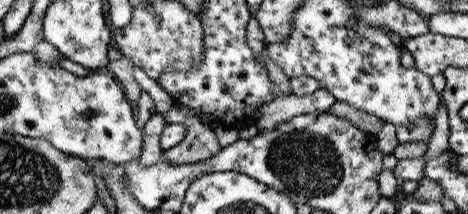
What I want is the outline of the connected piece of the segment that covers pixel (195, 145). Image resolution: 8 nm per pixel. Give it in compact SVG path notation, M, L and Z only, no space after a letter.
M173 104L163 117L166 123L183 123L189 130L179 145L162 151L163 161L170 165L195 164L221 151L222 147L215 132L202 124L199 115L195 114L193 109Z

